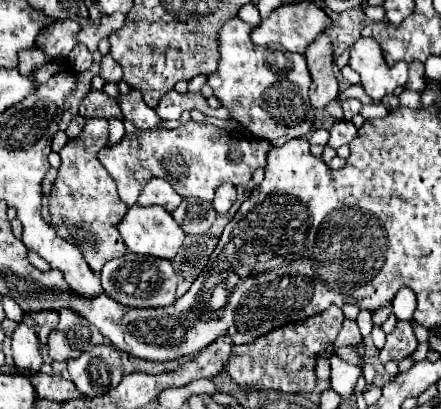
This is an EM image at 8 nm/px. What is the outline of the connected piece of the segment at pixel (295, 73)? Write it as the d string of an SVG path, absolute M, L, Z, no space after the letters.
M232 18L222 26L220 62L218 70L208 76L208 84L234 120L252 134L270 140L272 146L282 146L292 138L308 134L314 126L312 104L308 100L310 72L302 54L296 54L296 60L268 60L268 54L256 54L250 32L252 26L240 18Z

